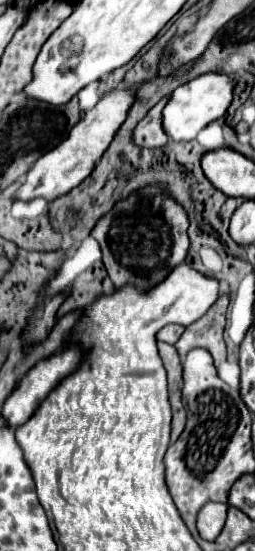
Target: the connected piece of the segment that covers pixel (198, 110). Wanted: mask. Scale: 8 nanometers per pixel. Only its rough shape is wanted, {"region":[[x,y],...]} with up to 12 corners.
{"region":[[225,74],[179,86],[163,108],[163,130],[195,140],[233,100]]}

